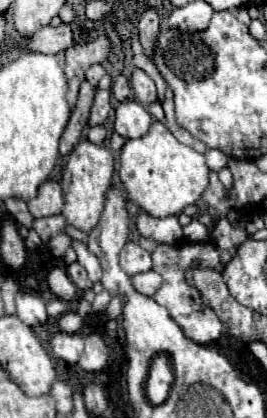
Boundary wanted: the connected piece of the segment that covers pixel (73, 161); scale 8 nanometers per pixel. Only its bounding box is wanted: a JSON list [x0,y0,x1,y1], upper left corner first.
[61,141,113,231]

